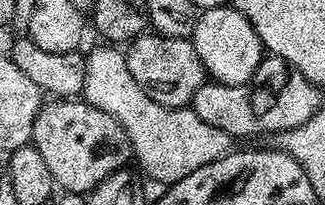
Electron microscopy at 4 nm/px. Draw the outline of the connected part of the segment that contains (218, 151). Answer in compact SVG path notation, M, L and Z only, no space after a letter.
M100 46L86 56L86 82L82 93L83 99L90 106L98 110L106 110L110 118L114 118L122 126L126 138L132 147L132 155L135 163L140 163L139 171L149 176L152 180L157 180L161 186L167 186L186 178L186 174L194 174L202 166L206 166L215 160L221 160L230 151L230 137L214 124L207 124L199 111L191 107L186 108L164 108L158 102L154 102L148 97L148 89L142 87L128 69L128 62L125 53L116 46Z

